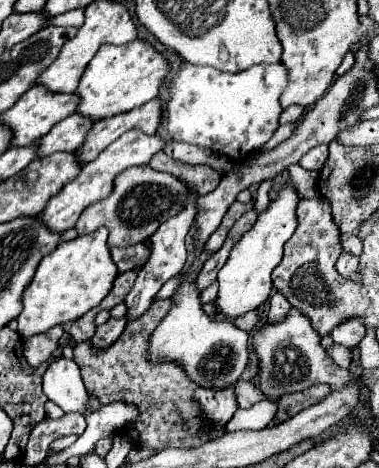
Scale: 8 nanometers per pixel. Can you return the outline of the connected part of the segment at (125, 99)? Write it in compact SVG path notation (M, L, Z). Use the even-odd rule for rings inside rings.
M144 39L126 45L102 45L98 55L90 61L90 67L86 67L86 75L82 75L82 83L76 89L82 97L78 111L86 117L104 119L140 107L158 97L170 69L168 59Z

